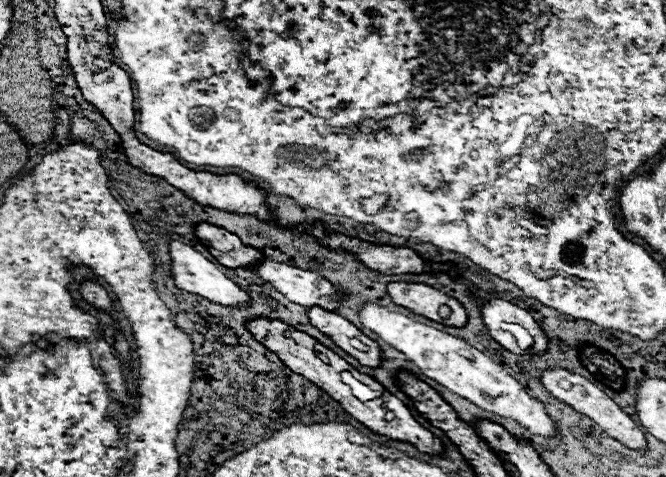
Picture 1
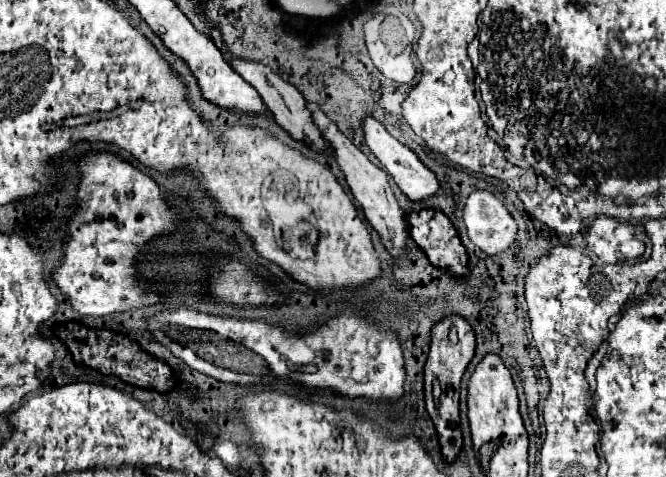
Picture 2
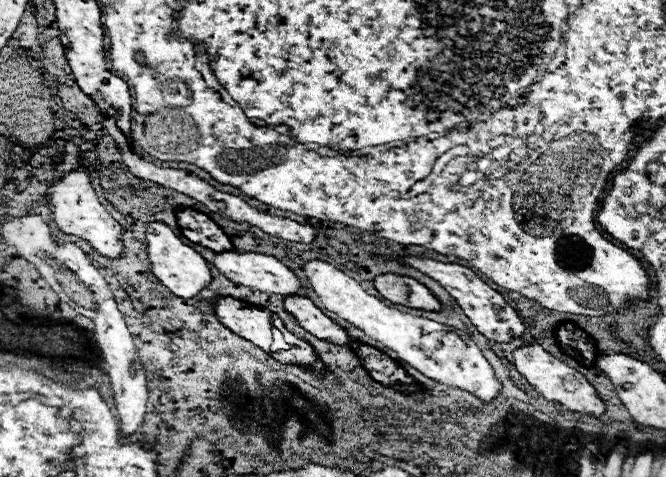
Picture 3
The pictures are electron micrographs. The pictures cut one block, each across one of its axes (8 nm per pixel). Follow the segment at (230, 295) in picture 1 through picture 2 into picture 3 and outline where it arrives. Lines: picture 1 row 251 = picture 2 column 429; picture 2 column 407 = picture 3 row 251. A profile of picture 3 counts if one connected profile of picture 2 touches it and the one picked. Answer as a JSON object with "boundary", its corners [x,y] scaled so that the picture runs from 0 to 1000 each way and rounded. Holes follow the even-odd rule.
{"boundary":[[[225,465],[219,474],[219,516],[222,516],[222,541],[228,553],[228,574],[261,616],[270,625],[288,625],[294,621],[306,600],[315,595],[315,562],[312,549],[285,516],[279,516],[249,470],[243,465]]]}

